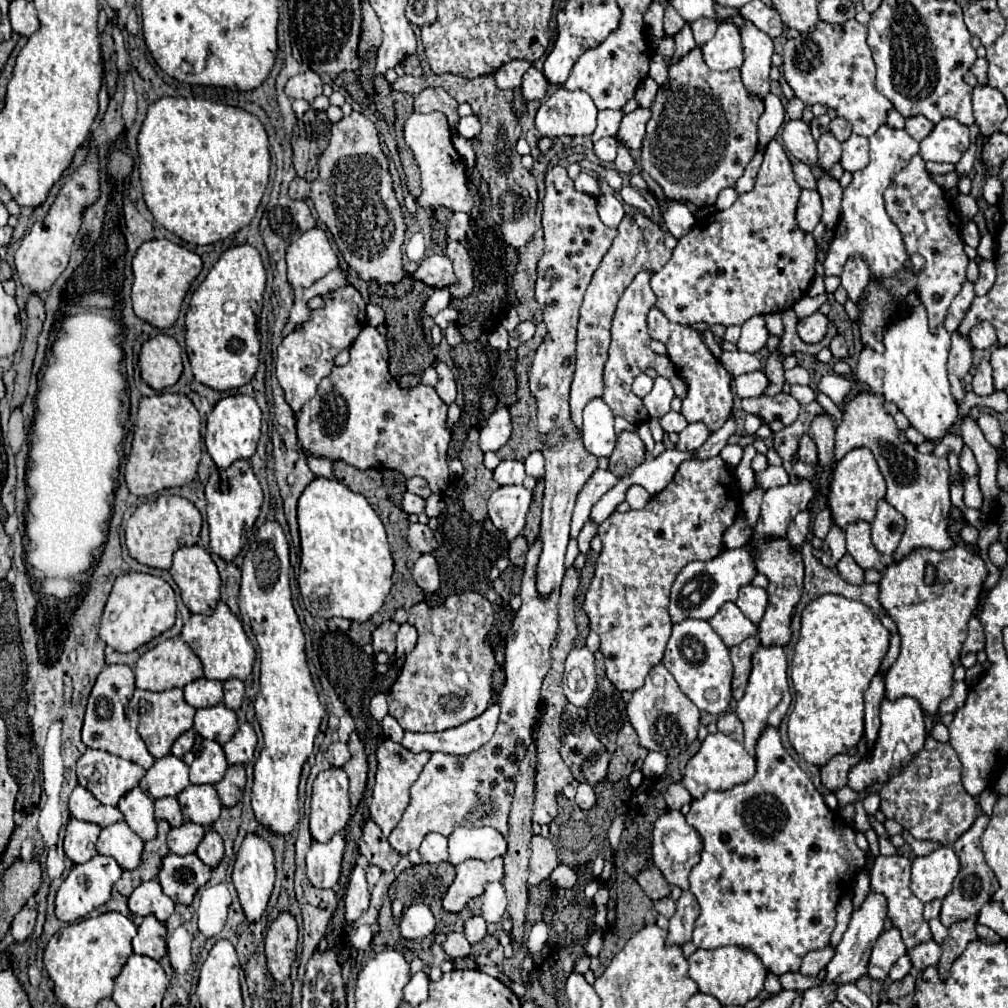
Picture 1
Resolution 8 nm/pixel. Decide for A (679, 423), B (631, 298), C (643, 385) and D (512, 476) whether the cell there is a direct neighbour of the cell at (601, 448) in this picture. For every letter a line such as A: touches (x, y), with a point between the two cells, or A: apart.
A: apart
B: touches (607, 405)
C: apart
D: apart

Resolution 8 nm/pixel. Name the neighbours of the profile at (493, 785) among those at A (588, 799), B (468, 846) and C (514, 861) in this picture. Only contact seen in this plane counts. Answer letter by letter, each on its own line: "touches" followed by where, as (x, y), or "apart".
A: apart
B: touches (479, 826)
C: touches (514, 788)

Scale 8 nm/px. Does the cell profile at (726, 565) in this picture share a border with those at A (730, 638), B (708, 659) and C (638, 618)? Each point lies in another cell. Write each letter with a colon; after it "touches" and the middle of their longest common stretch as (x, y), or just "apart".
A: touches (720, 607)
B: touches (693, 618)
C: touches (676, 578)

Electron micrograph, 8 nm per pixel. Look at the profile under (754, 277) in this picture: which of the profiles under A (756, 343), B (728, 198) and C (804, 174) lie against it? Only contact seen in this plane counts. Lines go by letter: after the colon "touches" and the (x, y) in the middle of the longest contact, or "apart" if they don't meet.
A: touches (751, 317)
B: touches (730, 206)
C: touches (794, 177)

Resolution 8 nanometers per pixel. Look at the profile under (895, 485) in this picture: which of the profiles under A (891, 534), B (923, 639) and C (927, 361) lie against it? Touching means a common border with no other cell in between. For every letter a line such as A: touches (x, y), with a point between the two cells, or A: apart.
A: touches (905, 523)
B: touches (929, 547)
C: touches (877, 393)

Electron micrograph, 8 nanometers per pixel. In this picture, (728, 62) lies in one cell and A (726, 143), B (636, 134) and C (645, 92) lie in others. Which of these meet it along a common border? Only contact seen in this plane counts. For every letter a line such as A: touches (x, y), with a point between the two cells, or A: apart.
A: touches (711, 67)
B: apart
C: apart

